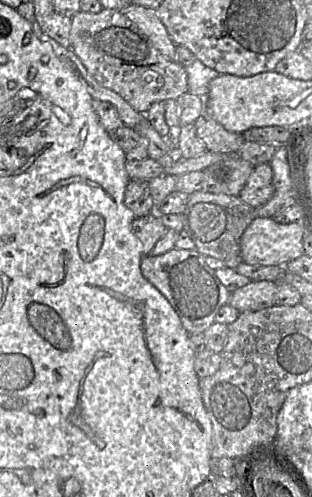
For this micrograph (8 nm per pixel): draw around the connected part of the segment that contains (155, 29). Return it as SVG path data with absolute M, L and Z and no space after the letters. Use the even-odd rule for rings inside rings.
M130 4L121 11L145 34L164 57L176 61L175 49L177 45L172 41L166 27L158 18L156 9Z

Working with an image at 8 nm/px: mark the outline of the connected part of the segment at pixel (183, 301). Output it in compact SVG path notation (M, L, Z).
M172 249L165 254L145 255L140 264L141 273L170 303L178 314L188 335L203 333L215 322L215 316L223 305L228 303L231 292L220 282L215 270L210 268L204 256L196 249Z

